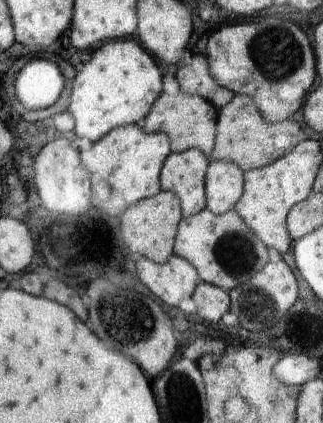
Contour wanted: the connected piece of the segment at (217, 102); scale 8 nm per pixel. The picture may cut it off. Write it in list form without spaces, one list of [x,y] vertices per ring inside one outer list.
[[[193,55],[191,64],[179,64],[175,74],[181,91],[202,96],[218,111],[231,102],[234,92],[224,89],[211,76],[206,55]]]

